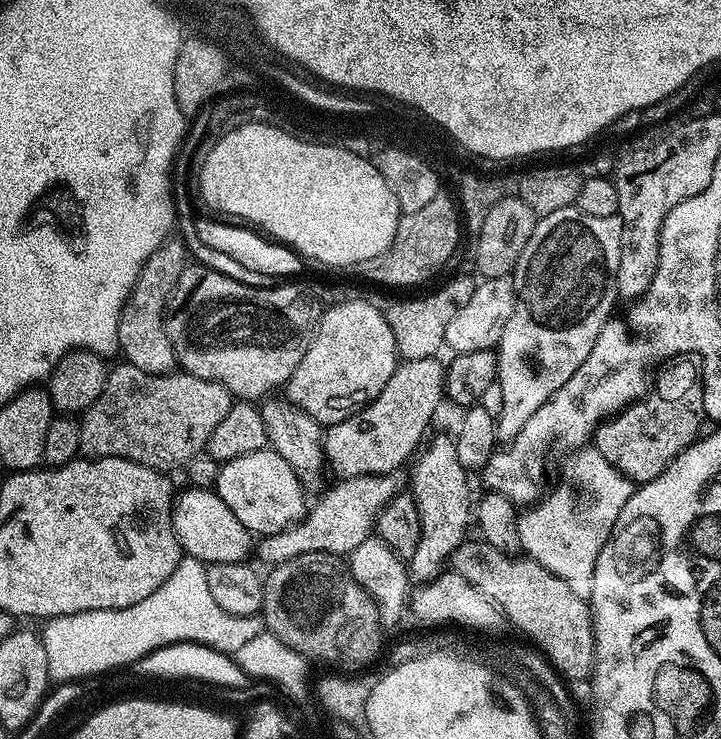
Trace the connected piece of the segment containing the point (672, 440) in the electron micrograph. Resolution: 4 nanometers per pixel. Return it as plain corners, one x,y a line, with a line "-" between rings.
676,358
665,363
655,373
654,383
647,395
606,420
596,429
594,447
598,454
602,454
602,458
606,458
606,462
610,462
610,466
614,466
614,470
618,470
626,479
631,480
633,485
639,486
658,478
658,474
666,470
668,463
679,452
689,448
696,441
698,424
704,416
701,369
695,359

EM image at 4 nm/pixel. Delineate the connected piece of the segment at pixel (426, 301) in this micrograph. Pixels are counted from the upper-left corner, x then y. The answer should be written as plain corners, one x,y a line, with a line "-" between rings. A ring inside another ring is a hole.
456,276
449,284
442,285
437,292
432,292
429,296
420,296
417,300
404,300
401,304
392,304
386,308
384,317
394,334
399,359
405,361
436,356
440,346
442,348
445,343
446,326
450,326
454,314
458,314
458,310
462,310
462,306
470,302
476,286
475,279

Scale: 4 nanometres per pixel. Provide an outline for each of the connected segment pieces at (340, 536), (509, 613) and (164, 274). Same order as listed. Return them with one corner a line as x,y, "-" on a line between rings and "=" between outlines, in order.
395,475
387,476
345,476
337,479
336,485
326,492
319,493
320,501
305,511
299,523
278,534
259,537
254,548
255,559
260,559
267,566
290,562
298,554
334,554
347,557
362,542
373,535
380,519
380,512
394,499
401,495
402,488
=
487,542
479,543
461,544
451,558
455,571
492,597
507,623
525,632
565,681
587,681
596,662
596,635
592,632
589,601
578,598
562,578
550,574
538,562
507,556
=
177,238
165,240
163,246
154,250
150,258
142,266
142,270
136,279
136,285
120,312
118,322
119,351
124,352
123,359
127,363
138,366
138,370
146,370
155,376
163,376
171,373
177,367
176,356
168,341
168,335
164,329
164,318
168,307
168,297
172,295
174,286
182,274
182,270
189,263
190,257
184,249
184,244

